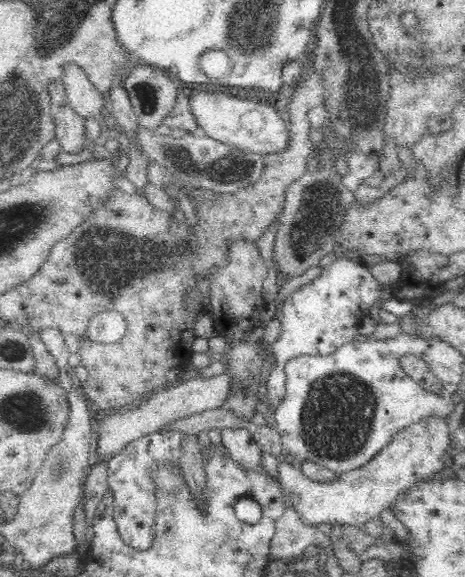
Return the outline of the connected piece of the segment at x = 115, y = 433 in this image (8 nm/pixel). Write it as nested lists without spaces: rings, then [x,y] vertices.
[[[226,372],[210,378],[198,376],[179,386],[156,391],[152,398],[144,399],[128,409],[99,415],[96,448],[98,461],[106,461],[107,464],[112,455],[122,450],[129,442],[156,432],[175,420],[205,410],[220,408],[224,400],[230,397],[232,384],[232,378]]]

